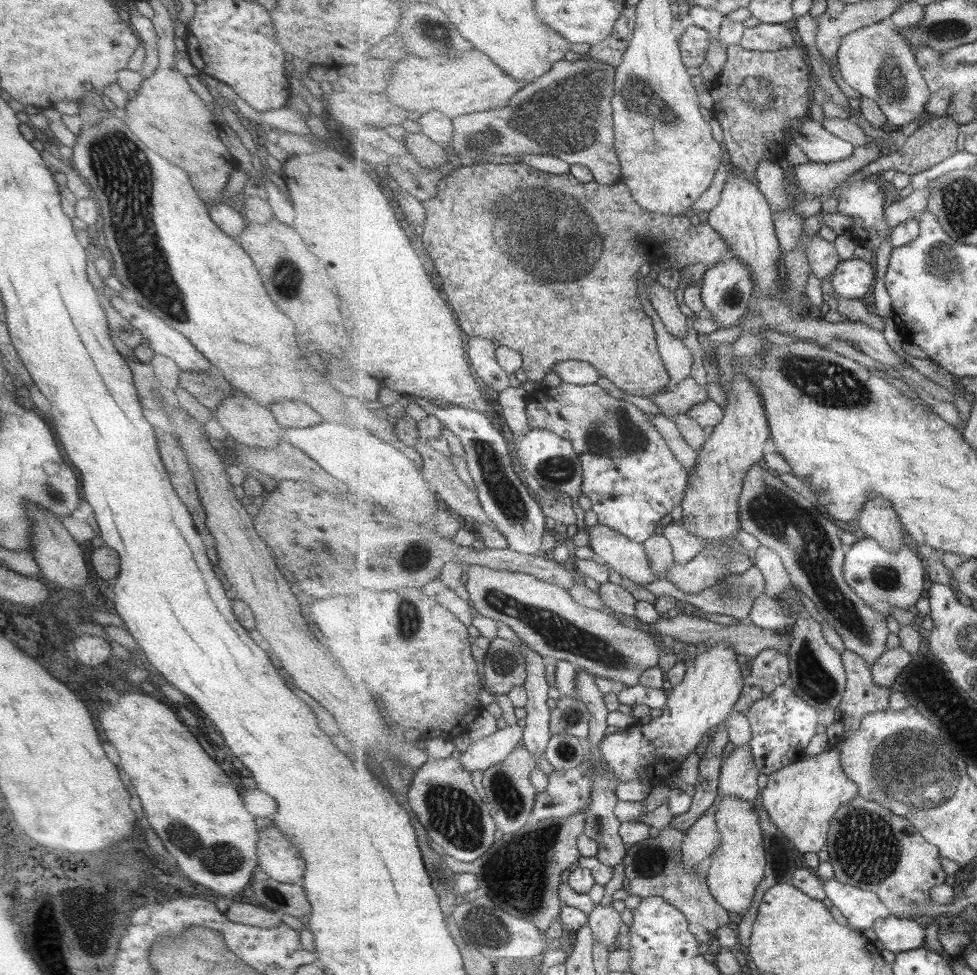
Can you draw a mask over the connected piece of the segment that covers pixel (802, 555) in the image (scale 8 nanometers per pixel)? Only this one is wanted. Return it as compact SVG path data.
M759 464L747 471L740 501L743 529L757 538L760 545L779 553L792 586L819 608L821 616L835 628L847 650L859 653L870 665L874 665L888 651L888 613L875 611L847 583L844 567L849 549L839 538L839 528L843 527L827 516L821 507L813 505Z

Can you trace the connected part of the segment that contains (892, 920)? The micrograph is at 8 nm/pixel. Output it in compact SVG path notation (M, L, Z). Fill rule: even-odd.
M892 914L886 919L879 919L875 923L874 931L878 937L878 944L896 955L921 948L925 944L925 925L915 918L899 918Z

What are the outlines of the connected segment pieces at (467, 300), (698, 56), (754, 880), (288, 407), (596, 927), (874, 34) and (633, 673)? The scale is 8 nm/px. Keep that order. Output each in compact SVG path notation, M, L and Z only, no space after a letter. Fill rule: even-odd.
M476 162L473 165L453 170L441 180L437 196L433 199L427 199L423 203L427 208L426 222L423 225L425 226L423 228L425 232L423 242L437 264L438 274L442 279L443 288L445 288L444 294L451 306L455 308L456 314L459 315L459 322L462 324L464 332L469 337L485 337L494 342L499 340L499 344L502 346L518 350L524 358L524 373L529 381L534 381L537 385L554 370L555 364L565 360L587 360L600 373L600 377L611 380L627 394L647 397L671 389L670 374L659 352L658 336L653 319L645 313L641 297L639 297L639 287L637 287L639 270L645 262L652 264L667 260L678 262L677 270L688 264L699 264L699 262L706 269L709 269L713 268L715 264L735 256L735 252L729 248L727 240L721 237L707 222L693 226L689 220L689 214L672 216L647 211L635 200L631 189L622 180L619 183L609 185L598 183L596 180L583 182L570 172L555 175L532 168L524 163L497 165ZM505 220L515 220L515 224L511 224L511 228L507 228Z
M691 23L680 37L682 57L689 68L702 67L707 61L711 34L705 28L699 28Z
M727 795L719 803L717 826L723 841L707 866L707 879L711 893L727 911L737 913L741 918L751 909L755 893L766 875L767 850L756 808L753 802L735 795Z
M283 400L269 406L271 414L281 428L305 428L321 422L321 416L303 402Z
M597 904L597 907L591 911L590 922L594 943L601 941L609 952L612 951L617 942L617 936L619 936L619 928L623 924L621 913L613 908L613 904L606 906Z
M888 20L861 28L846 37L837 58L843 80L861 96L873 99L891 124L907 126L919 119L931 98L918 57L905 35Z
M471 565L467 572L465 586L476 614L504 622L524 644L544 657L551 656L557 661L573 662L590 675L611 678L629 687L639 684L639 678L647 668L659 664L659 646L651 636L631 624L623 623L619 618L582 606L561 586L540 580L533 574L494 570L487 566Z

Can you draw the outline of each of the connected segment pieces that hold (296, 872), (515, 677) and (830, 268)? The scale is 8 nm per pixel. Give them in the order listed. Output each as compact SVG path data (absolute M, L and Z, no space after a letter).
M275 825L258 832L257 869L273 880L301 885L305 864L297 847Z
M497 638L487 653L482 674L487 692L508 695L516 686L525 686L529 675L527 660L514 643Z
M813 235L813 239L809 241L807 256L809 256L812 272L815 272L821 281L830 278L842 261L837 254L835 244L821 238L820 235Z

